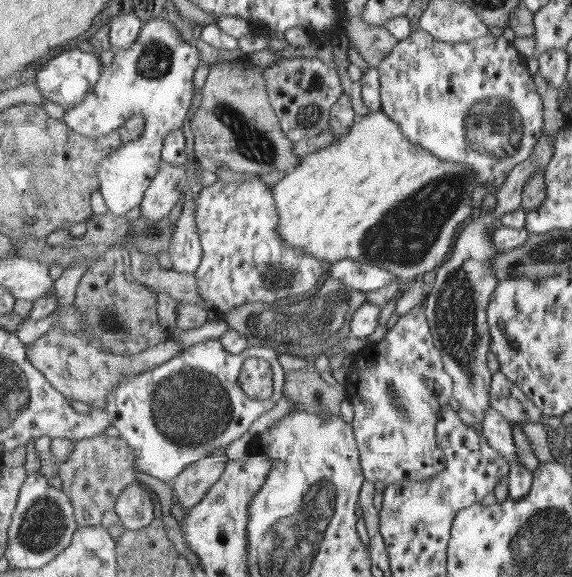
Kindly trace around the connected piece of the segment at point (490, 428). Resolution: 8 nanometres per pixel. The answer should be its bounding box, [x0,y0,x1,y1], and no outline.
[482,408,517,465]

